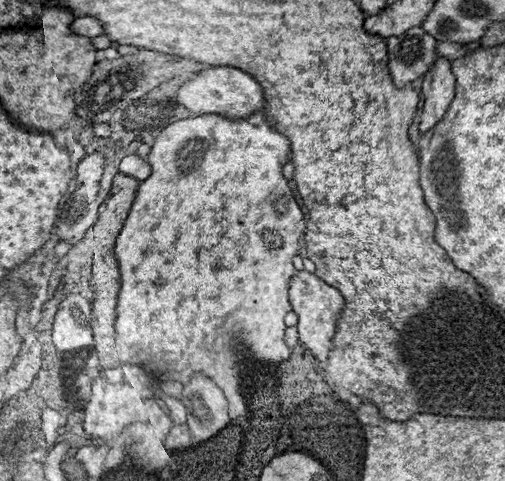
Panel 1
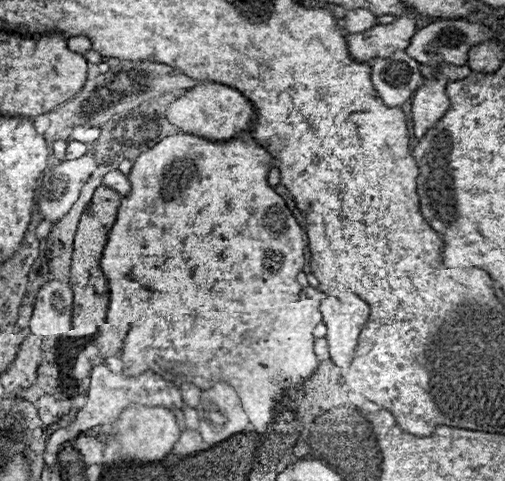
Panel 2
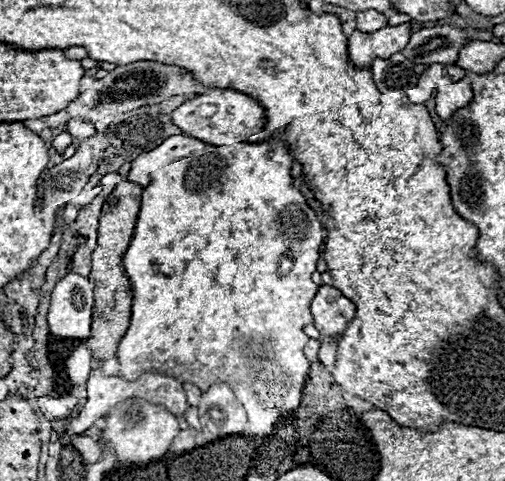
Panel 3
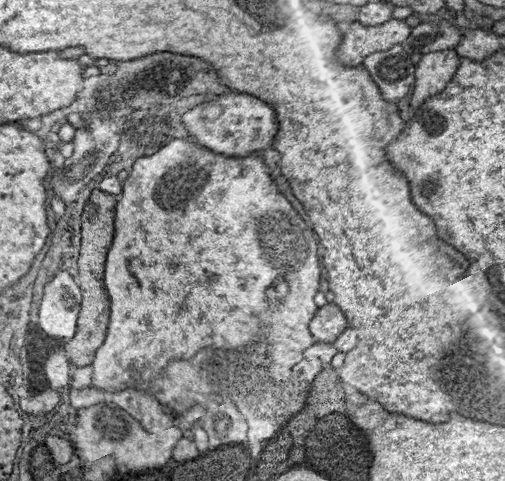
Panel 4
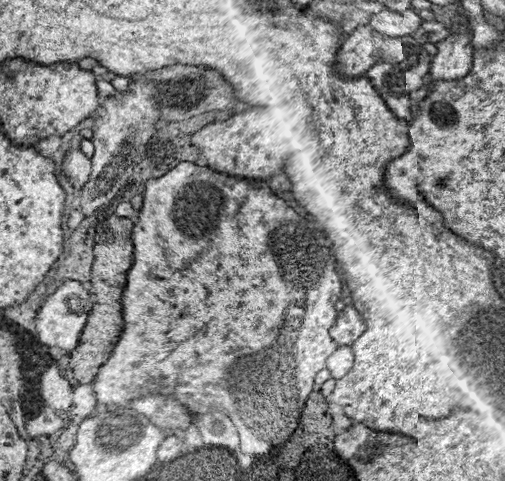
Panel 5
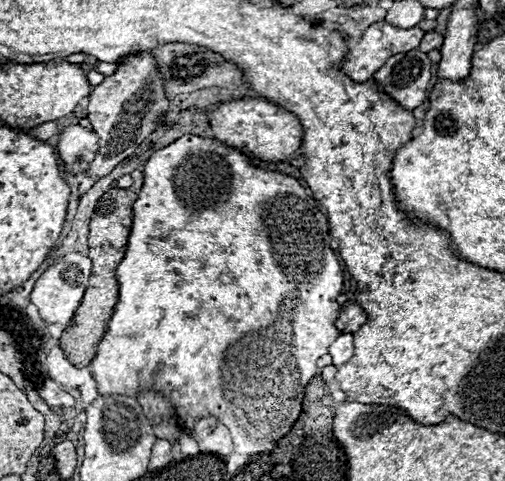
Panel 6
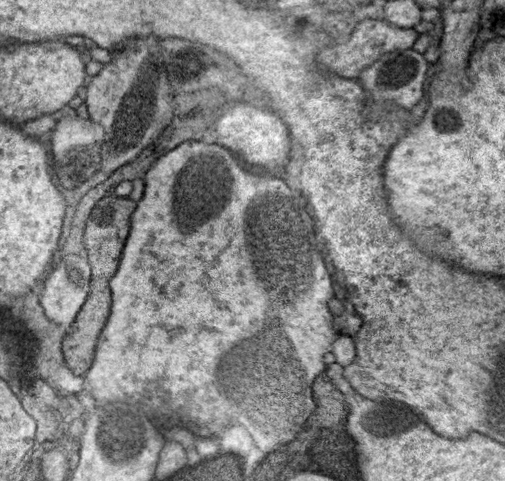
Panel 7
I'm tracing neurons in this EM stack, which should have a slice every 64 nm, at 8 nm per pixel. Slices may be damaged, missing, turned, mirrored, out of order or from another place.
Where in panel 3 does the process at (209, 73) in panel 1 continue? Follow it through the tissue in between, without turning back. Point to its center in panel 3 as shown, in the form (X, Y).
(228, 119)

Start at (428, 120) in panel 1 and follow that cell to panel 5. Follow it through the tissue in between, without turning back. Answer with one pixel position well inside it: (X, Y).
(453, 61)

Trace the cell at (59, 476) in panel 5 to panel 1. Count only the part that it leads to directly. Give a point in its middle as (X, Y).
(92, 458)

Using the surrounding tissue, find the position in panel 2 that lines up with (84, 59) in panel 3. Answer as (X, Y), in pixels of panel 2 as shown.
(86, 51)

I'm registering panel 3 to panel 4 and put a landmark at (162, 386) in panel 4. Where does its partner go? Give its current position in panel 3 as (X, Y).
(187, 371)

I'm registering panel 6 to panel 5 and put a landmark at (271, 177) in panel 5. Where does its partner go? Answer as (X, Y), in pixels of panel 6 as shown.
(278, 154)

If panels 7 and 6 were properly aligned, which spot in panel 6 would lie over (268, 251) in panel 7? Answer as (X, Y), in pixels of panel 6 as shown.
(284, 244)

